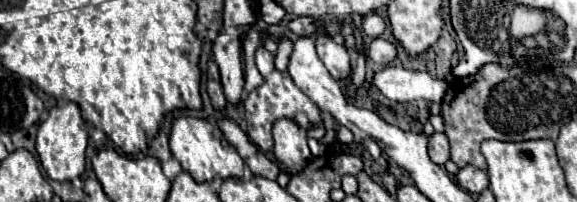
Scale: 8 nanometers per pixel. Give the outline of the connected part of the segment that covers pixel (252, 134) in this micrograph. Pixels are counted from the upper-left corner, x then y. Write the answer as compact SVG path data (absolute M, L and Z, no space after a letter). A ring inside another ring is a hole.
M259 46L255 50L255 64L257 64L259 72L263 74L265 84L261 84L259 88L255 88L247 96L247 100L243 102L243 106L245 106L245 114L247 114L247 126L249 126L247 128L247 134L249 134L249 138L261 150L273 152L271 128L281 118L289 118L295 124L299 124L301 128L305 128L305 130L311 130L311 128L321 126L321 110L317 106L313 106L313 102L303 92L299 92L299 88L293 84L293 80L291 80L291 76L287 72L279 72L275 68L275 56L271 52L267 52L263 46Z

